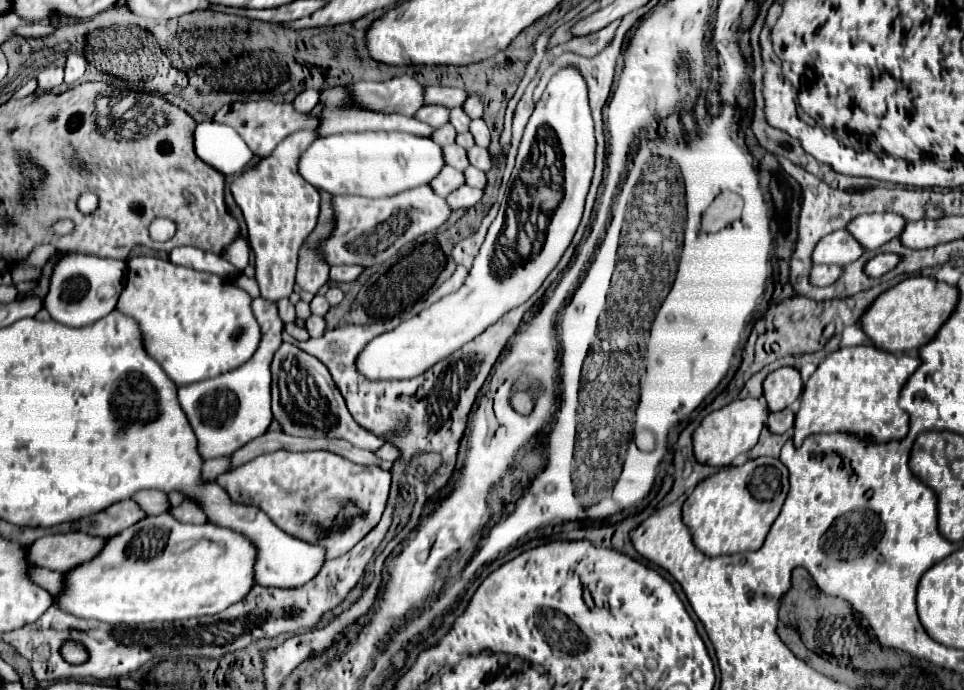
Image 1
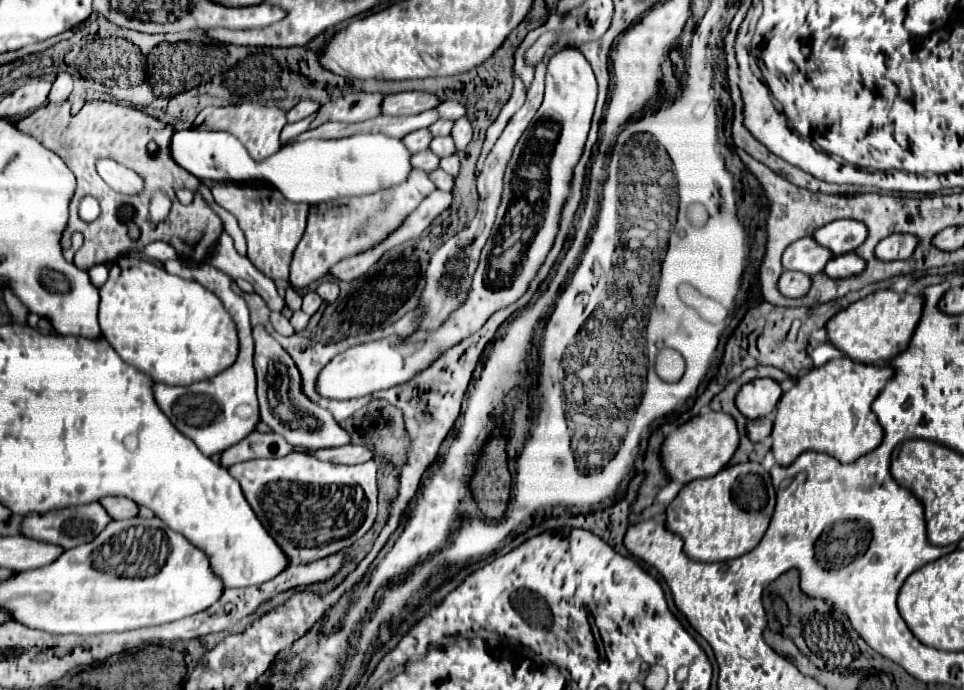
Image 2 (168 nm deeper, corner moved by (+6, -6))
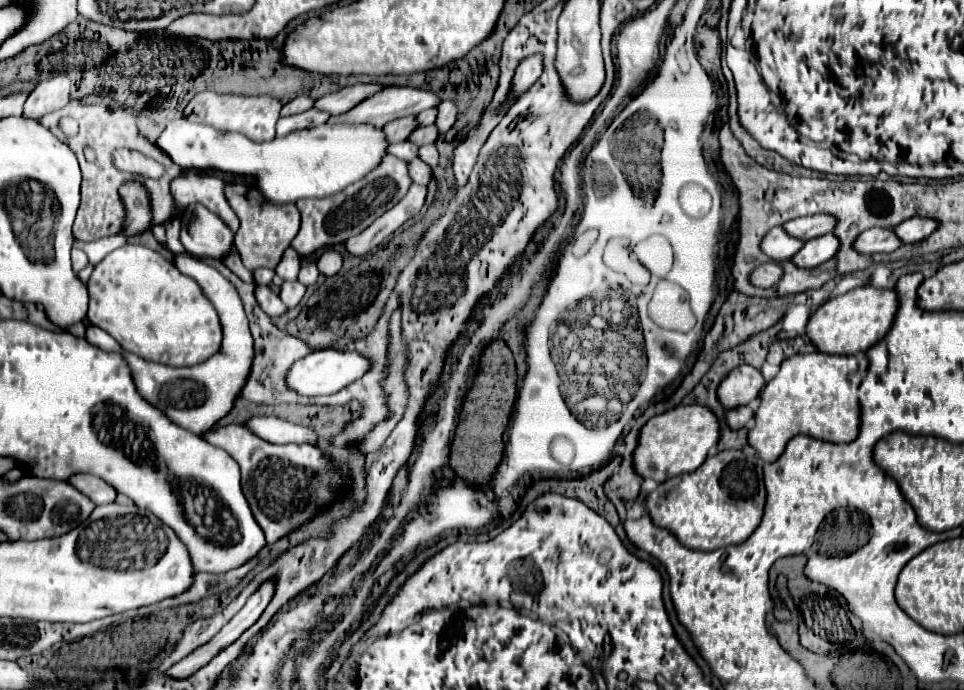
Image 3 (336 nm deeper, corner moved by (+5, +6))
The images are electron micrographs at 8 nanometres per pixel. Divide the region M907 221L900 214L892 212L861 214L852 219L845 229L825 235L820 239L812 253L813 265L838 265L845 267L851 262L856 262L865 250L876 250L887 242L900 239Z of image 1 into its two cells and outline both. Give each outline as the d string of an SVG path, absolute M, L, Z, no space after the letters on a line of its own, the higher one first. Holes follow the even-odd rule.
M892 212L861 214L852 219L845 230L865 250L876 250L894 238L900 239L906 224L903 216Z
M841 229L820 239L812 253L813 265L838 265L845 267L856 262L865 248L848 230Z

